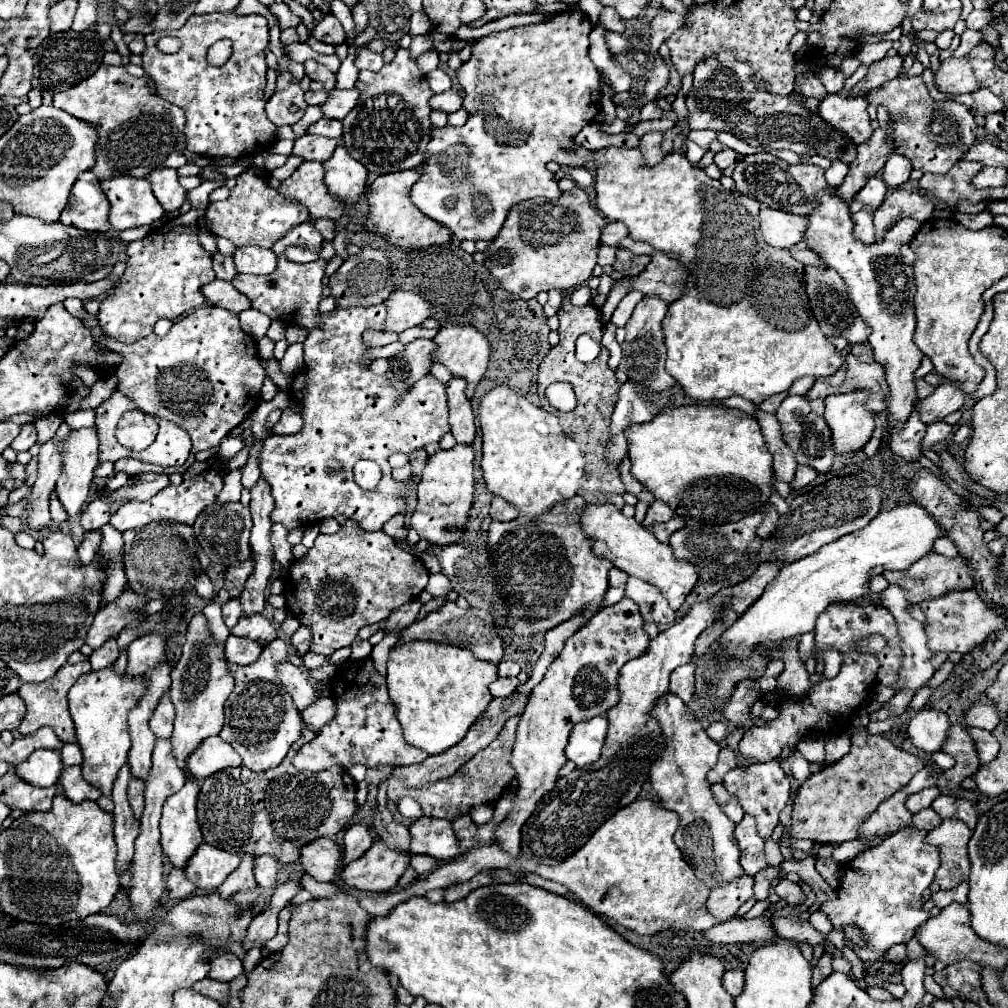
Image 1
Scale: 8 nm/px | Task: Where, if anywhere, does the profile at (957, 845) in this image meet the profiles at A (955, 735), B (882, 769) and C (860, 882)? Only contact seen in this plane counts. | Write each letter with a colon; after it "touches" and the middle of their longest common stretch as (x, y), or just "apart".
A: apart
B: apart
C: touches (936, 850)

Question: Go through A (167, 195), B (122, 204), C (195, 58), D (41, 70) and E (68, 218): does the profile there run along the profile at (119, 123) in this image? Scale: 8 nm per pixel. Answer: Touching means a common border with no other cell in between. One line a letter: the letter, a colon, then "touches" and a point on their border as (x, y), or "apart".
A: touches (162, 168)
B: touches (124, 174)
C: touches (176, 106)
D: touches (80, 81)
E: touches (95, 175)

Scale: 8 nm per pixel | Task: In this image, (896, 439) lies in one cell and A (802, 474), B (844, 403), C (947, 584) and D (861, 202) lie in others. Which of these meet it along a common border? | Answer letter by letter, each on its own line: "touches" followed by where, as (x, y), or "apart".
A: apart
B: apart
C: apart
D: apart

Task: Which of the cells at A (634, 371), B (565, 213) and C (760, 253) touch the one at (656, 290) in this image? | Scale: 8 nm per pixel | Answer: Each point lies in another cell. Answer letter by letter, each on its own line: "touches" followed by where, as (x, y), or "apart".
A: touches (658, 298)
B: apart
C: touches (685, 280)

